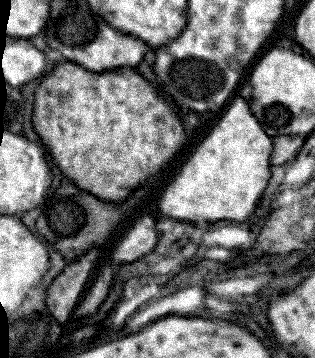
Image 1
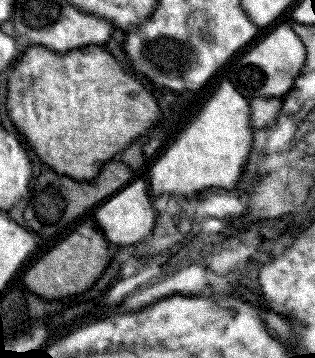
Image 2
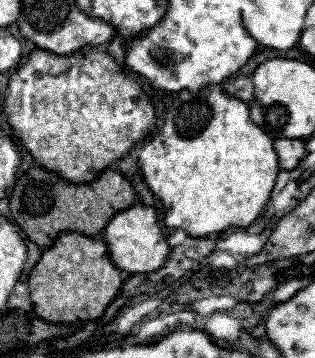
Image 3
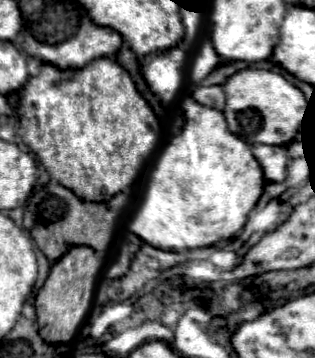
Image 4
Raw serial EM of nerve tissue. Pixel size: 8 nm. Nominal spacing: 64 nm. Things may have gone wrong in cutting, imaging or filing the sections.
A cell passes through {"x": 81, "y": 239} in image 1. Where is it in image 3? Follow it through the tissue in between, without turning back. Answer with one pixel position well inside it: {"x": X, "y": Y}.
{"x": 86, "y": 209}

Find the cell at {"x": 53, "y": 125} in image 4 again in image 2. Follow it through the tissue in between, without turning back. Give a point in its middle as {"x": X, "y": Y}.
{"x": 79, "y": 112}

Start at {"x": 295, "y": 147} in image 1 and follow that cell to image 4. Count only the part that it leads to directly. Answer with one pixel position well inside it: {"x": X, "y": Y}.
{"x": 273, "y": 159}

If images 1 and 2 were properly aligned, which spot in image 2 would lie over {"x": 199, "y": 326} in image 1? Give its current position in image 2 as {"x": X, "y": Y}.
{"x": 204, "y": 304}

